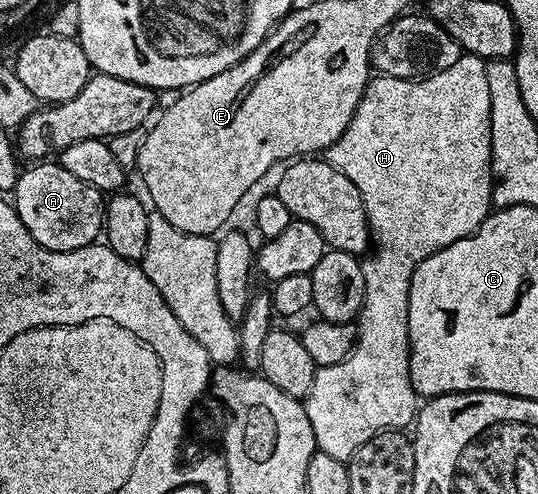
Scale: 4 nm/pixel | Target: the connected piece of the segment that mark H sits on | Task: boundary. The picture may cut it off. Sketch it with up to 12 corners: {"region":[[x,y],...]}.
{"region":[[486,61],[371,76],[324,160],[360,191],[354,350],[317,452],[405,430],[410,277],[492,212]]}

